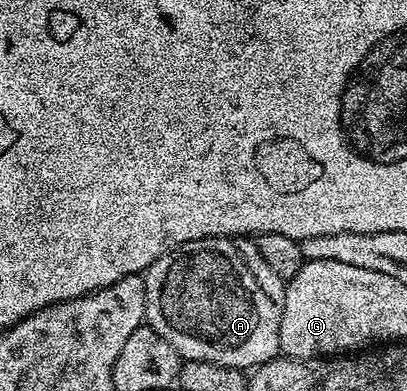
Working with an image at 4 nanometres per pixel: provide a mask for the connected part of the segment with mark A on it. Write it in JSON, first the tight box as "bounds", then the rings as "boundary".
{"bounds":[143,236,285,372],"boundary":[[[225,236],[222,238],[202,238],[181,244],[177,248],[167,251],[157,260],[153,260],[153,264],[149,264],[149,268],[143,274],[143,283],[145,284],[145,308],[147,309],[146,325],[155,330],[157,336],[161,336],[169,344],[173,344],[180,359],[189,362],[205,360],[218,366],[228,366],[247,372],[269,360],[280,357],[279,333],[281,332],[281,312],[285,304],[285,292],[283,291],[285,282],[284,279],[277,276],[277,272],[273,272],[273,268],[269,268],[269,264],[265,264],[265,260],[261,260],[261,252],[250,237],[239,236],[234,240]]]}

